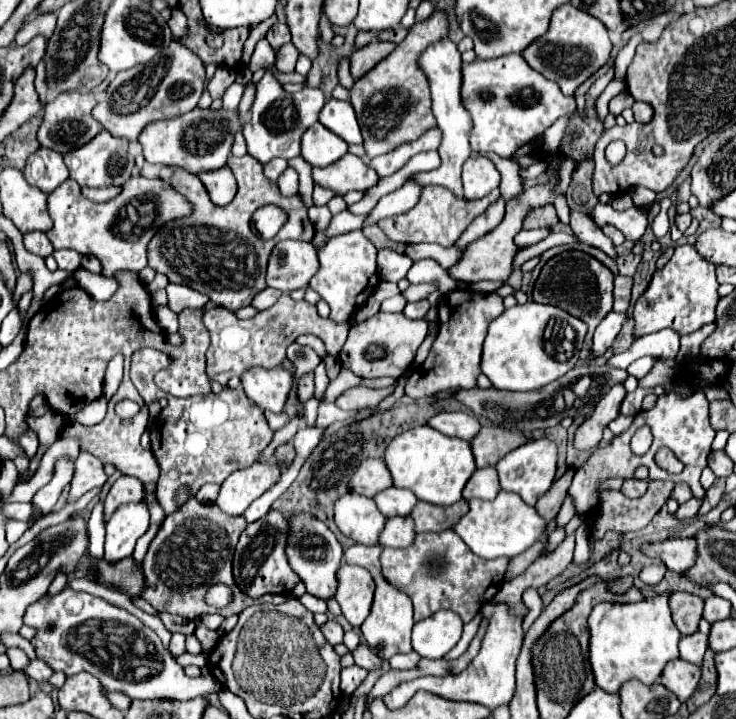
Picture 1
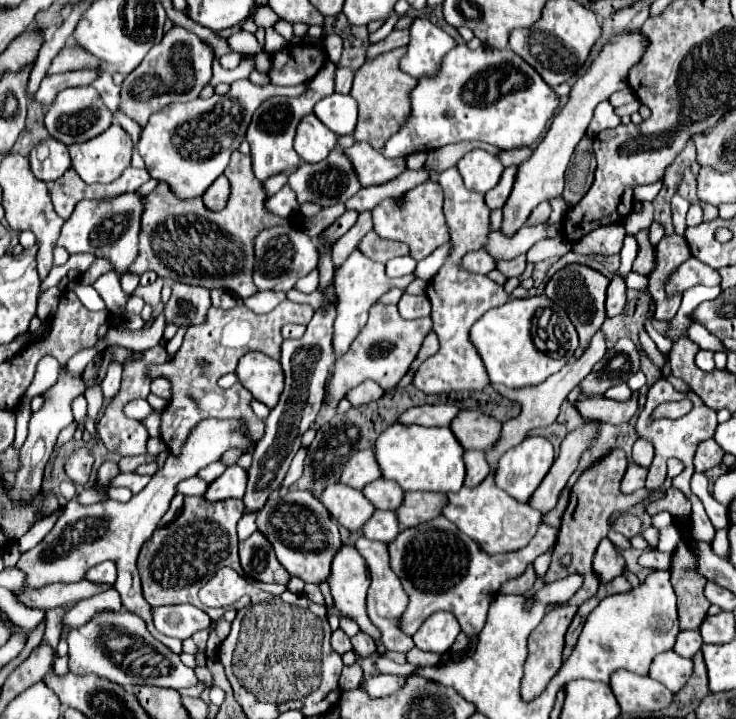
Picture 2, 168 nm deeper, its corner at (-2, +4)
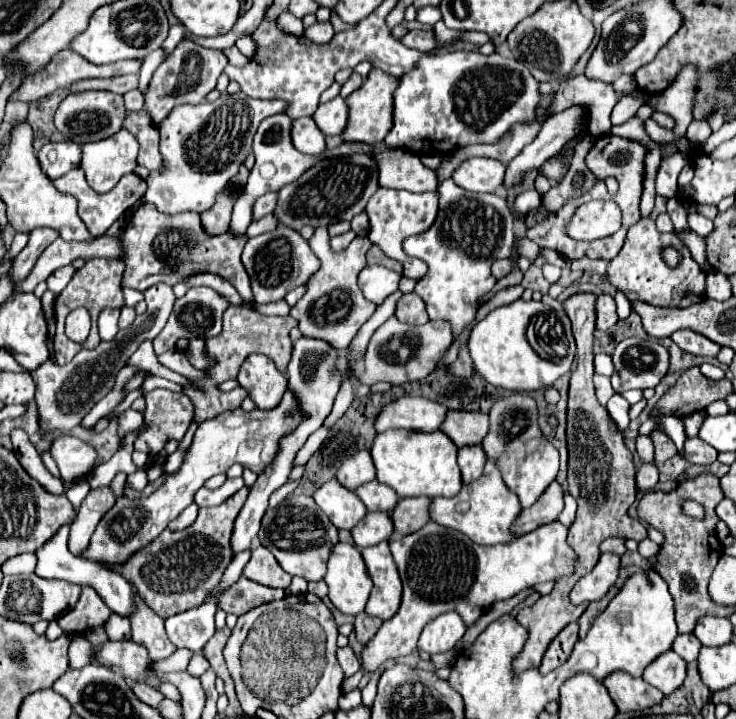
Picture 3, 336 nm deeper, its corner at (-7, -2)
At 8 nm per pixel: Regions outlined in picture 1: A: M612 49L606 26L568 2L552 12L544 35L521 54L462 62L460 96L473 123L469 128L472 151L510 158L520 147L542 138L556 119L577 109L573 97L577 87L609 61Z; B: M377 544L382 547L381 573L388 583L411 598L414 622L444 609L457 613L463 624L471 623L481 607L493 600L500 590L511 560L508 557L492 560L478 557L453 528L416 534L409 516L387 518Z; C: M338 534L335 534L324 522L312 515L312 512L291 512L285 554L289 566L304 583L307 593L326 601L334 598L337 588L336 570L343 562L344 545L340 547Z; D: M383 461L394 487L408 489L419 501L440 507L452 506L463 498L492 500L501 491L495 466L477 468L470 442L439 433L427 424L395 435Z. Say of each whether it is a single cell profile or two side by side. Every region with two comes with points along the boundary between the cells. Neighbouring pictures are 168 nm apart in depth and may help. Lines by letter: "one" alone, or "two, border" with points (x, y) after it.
A: two, border (521, 54), (533, 69), (554, 82), (563, 94), (572, 96)
B: two, border (417, 534), (411, 543), (404, 548), (389, 546), (382, 548)
C: one
D: two, border (476, 467), (461, 490), (463, 497)

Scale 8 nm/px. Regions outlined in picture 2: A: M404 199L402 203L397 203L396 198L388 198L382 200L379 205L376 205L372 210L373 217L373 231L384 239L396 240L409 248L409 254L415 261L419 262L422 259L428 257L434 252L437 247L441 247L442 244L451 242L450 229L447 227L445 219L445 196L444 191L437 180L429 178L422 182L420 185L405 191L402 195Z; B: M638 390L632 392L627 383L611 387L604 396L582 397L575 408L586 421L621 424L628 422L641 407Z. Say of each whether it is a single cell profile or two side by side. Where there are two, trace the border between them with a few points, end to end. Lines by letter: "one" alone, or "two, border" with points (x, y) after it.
A: one
B: two, border (633, 392), (626, 399), (604, 396)

